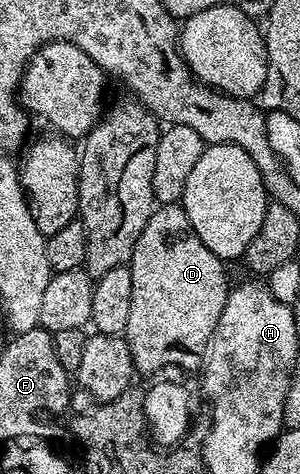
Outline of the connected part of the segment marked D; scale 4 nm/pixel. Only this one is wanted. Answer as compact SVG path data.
M159 204L152 210L149 220L133 248L133 256L129 265L133 276L133 300L129 304L129 324L125 331L125 337L129 344L129 352L133 356L134 369L138 373L140 370L143 374L151 374L154 370L163 370L166 366L180 366L183 370L198 371L205 361L205 355L211 345L211 338L215 335L217 324L221 320L221 312L225 312L229 285L227 286L227 274L223 271L224 259L219 258L213 252L209 252L209 248L205 248L201 236L197 236L193 224L189 224L189 216L182 204Z

